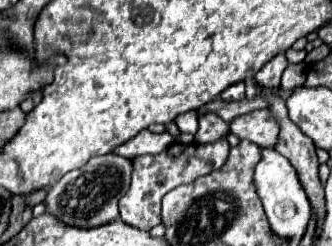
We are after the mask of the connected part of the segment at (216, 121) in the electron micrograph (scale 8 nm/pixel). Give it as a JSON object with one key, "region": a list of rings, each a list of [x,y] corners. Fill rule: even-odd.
{"region":[[[205,114],[199,118],[199,130],[195,134],[195,140],[199,144],[209,144],[227,136],[229,136],[227,122],[221,122],[221,118],[217,118],[215,114]]]}

